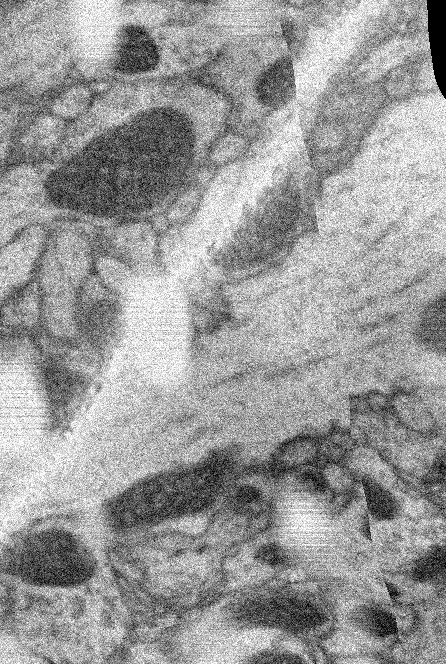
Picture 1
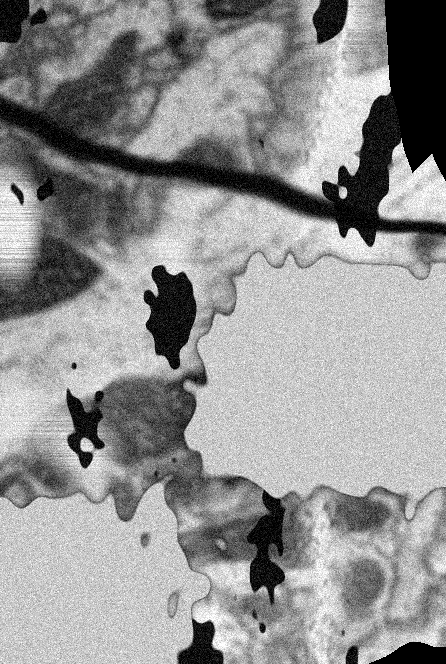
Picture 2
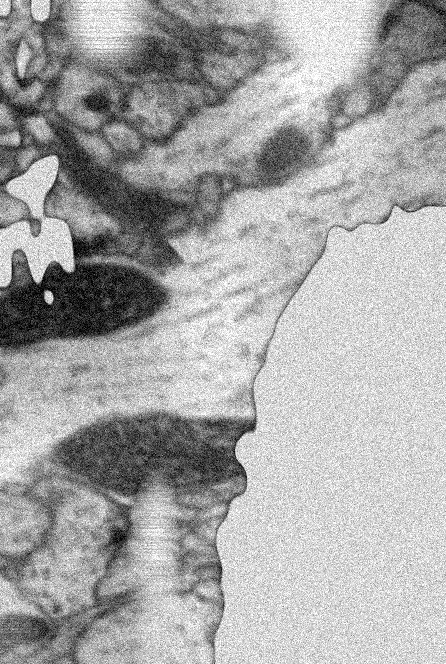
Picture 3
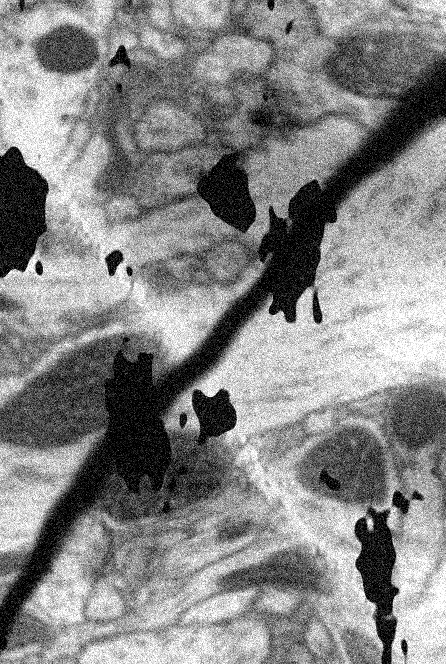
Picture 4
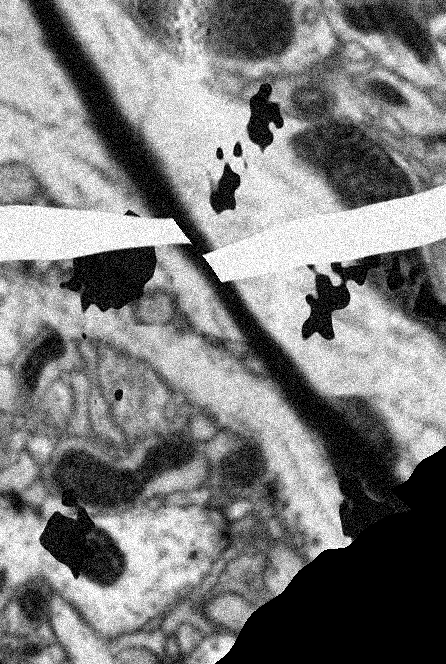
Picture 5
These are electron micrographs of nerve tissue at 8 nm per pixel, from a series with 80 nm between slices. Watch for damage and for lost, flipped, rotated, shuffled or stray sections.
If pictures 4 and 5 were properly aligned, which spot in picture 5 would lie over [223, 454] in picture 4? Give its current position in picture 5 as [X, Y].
[302, 137]

